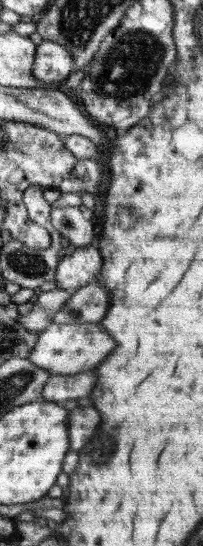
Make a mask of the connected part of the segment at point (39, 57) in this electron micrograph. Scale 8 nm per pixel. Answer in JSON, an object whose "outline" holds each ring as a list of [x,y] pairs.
{"outline":[[[51,40],[37,45],[36,60],[33,61],[33,76],[45,84],[66,80],[73,69],[71,52]]]}

